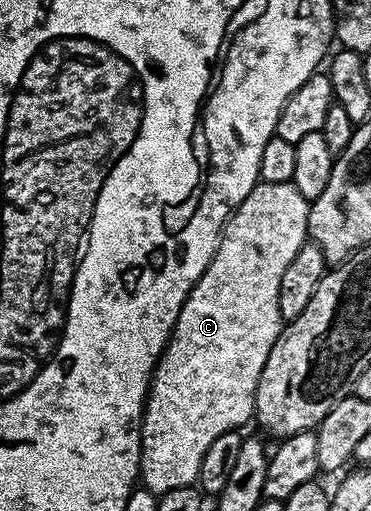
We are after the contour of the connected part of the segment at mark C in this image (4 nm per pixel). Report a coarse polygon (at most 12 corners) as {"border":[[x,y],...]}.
{"border":[[256,184],[187,295],[143,410],[142,487],[199,479],[255,415],[308,243]]}

